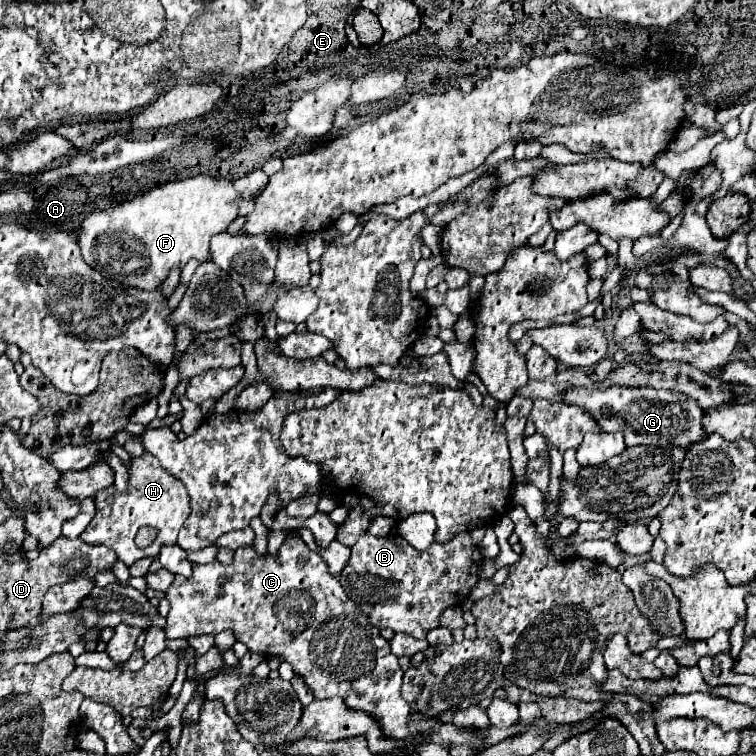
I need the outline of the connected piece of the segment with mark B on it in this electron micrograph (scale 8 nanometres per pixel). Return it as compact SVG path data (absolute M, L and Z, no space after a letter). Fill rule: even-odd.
M364 533L352 547L352 557L340 573L340 585L344 587L348 599L354 601L370 617L370 621L378 625L378 629L390 627L394 633L408 633L416 639L426 639L426 633L438 627L440 613L468 597L474 581L480 577L482 561L484 559L480 555L480 549L470 541L468 533L456 533L446 543L432 543L426 551L414 549L400 535L374 537L370 533Z

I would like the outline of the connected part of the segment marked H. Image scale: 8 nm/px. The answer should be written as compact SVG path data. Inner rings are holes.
M144 453L140 459L132 459L130 467L130 485L126 493L118 493L114 487L106 491L99 491L94 496L96 501L96 515L88 523L86 531L80 533L80 539L94 545L110 545L116 551L118 559L126 565L132 565L136 559L142 557L156 557L162 545L174 545L178 531L186 517L190 515L190 501L186 497L186 489L182 489L180 481L174 481L170 473L166 473L154 457ZM140 527L152 527L158 531L154 543L148 549L138 549L134 537Z

